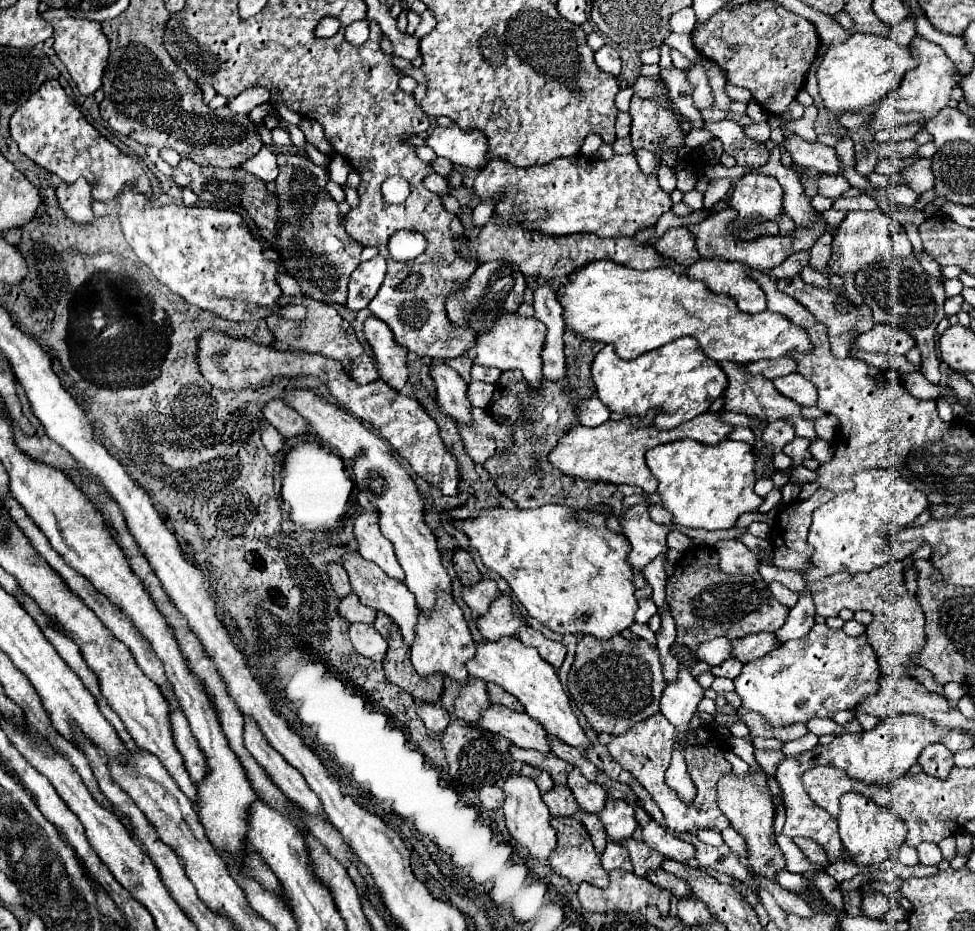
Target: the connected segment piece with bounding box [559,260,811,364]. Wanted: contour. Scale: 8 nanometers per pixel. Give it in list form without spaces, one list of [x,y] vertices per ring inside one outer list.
[[[593,260],[583,270],[577,270],[571,282],[561,286],[561,294],[559,302],[565,310],[565,326],[587,340],[613,344],[617,356],[623,360],[633,360],[681,336],[695,338],[705,356],[715,362],[733,360],[745,364],[763,358],[781,358],[793,350],[811,350],[807,332],[785,316],[771,310],[745,314],[733,298],[709,292],[705,282],[693,282],[671,268],[641,272],[611,260]]]

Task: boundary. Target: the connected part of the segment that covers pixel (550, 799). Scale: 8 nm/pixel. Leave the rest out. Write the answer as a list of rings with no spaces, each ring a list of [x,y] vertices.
[[[555,786],[543,794],[543,800],[549,806],[551,816],[573,816],[579,810],[573,792],[567,786]]]

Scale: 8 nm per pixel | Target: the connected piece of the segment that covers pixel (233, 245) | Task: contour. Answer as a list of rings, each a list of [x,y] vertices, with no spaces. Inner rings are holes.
[[[125,188],[117,204],[119,222],[125,240],[137,258],[165,284],[189,304],[217,314],[225,320],[261,320],[273,314],[281,298],[277,284],[279,268],[263,256],[263,244],[251,234],[241,214],[217,208],[139,208]],[[137,218],[137,222],[129,222]]]

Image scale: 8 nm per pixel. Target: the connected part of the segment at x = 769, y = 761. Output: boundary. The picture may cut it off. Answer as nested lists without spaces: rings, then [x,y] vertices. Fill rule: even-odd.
[[[757,750],[755,758],[767,776],[775,776],[775,770],[777,770],[779,762],[785,758],[785,754],[781,750],[779,752],[777,750]]]

